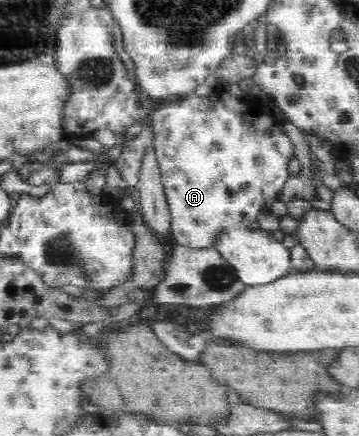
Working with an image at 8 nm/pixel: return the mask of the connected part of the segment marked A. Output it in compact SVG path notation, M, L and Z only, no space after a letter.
M190 92L180 98L167 100L163 106L160 106L159 109L151 113L151 117L155 130L153 148L160 165L162 183L167 200L169 234L173 235L175 246L188 247L189 249L214 247L218 243L219 236L223 235L225 231L231 228L249 228L252 223L257 221L257 217L263 213L265 205L280 200L280 193L291 177L289 176L289 161L295 157L295 147L289 135L283 131L283 127L279 127L271 119L271 115L253 115L251 109L247 107L247 103L243 99L213 99L213 92L208 96L200 98L193 92Z

